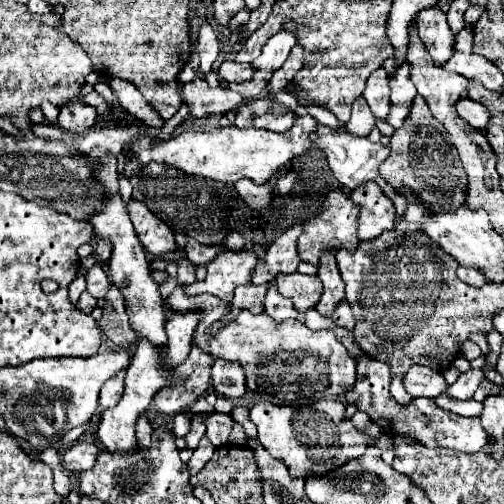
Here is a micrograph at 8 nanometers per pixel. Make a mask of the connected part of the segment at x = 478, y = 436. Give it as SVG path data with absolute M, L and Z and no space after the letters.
M315 308L305 312L305 326L311 330L325 330L325 328L331 330L337 336L337 340L341 340L341 344L347 348L349 356L353 356L353 360L357 360L357 384L345 394L345 402L353 404L353 406L357 406L357 410L365 412L371 418L371 422L381 426L383 434L409 436L409 438L425 444L427 448L443 446L443 448L453 448L453 450L461 450L461 452L483 450L483 446L487 444L487 432L481 428L481 422L477 416L475 418L457 416L453 412L439 408L431 398L415 398L409 406L397 404L389 392L391 368L385 362L365 356L365 352L361 352L361 348L357 348L357 342L353 340L353 334L347 328L333 324L331 318L323 318Z

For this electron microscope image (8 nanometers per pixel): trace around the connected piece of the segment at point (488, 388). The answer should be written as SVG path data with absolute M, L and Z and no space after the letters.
M485 380L485 382L479 384L479 388L477 388L477 392L475 392L475 400L477 400L477 402L483 402L485 396L493 396L493 394L501 394L501 388L495 386L493 382Z

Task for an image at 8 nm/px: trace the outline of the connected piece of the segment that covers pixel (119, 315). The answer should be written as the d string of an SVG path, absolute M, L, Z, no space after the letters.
M111 286L111 290L107 292L105 298L105 308L103 308L103 316L99 320L99 328L103 330L103 334L113 340L117 346L125 346L125 348L133 348L137 344L137 334L131 330L129 320L127 320L127 312L125 312L125 298L121 296L119 288Z

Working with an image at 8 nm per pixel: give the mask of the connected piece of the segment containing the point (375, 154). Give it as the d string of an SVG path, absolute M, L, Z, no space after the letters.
M319 126L319 132L313 136L313 144L327 154L327 162L335 178L349 190L367 180L375 180L379 176L379 164L387 158L387 148L381 144L373 144L369 138L361 138L351 132L333 132L329 126Z

